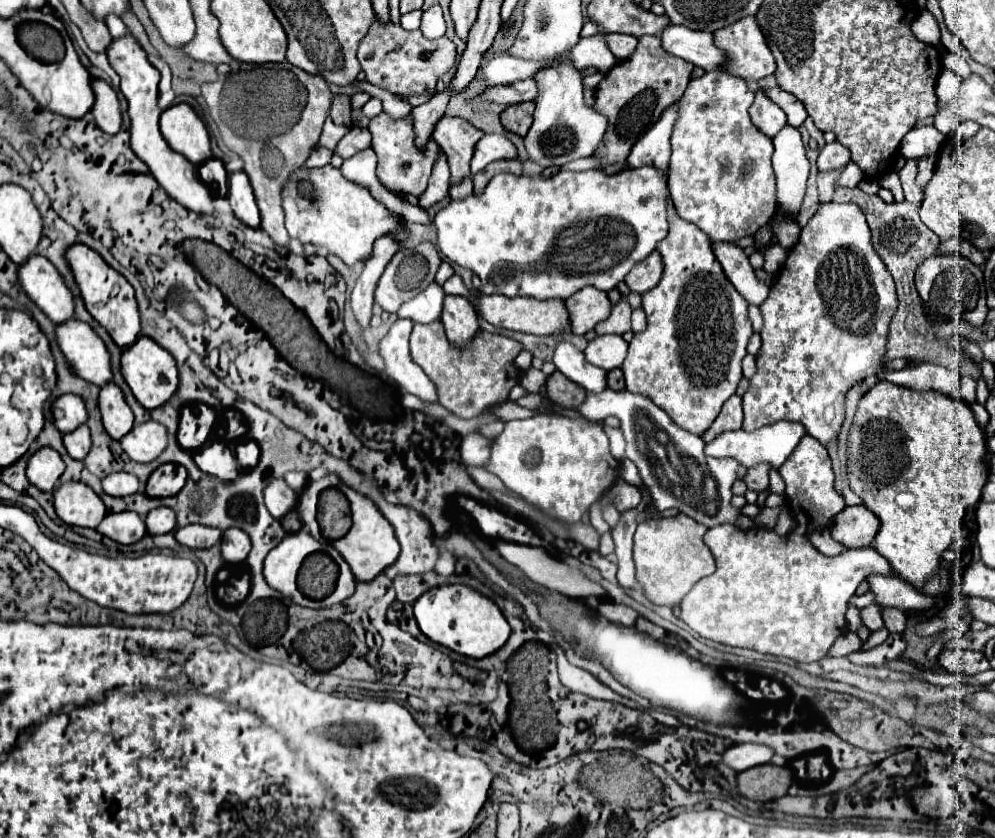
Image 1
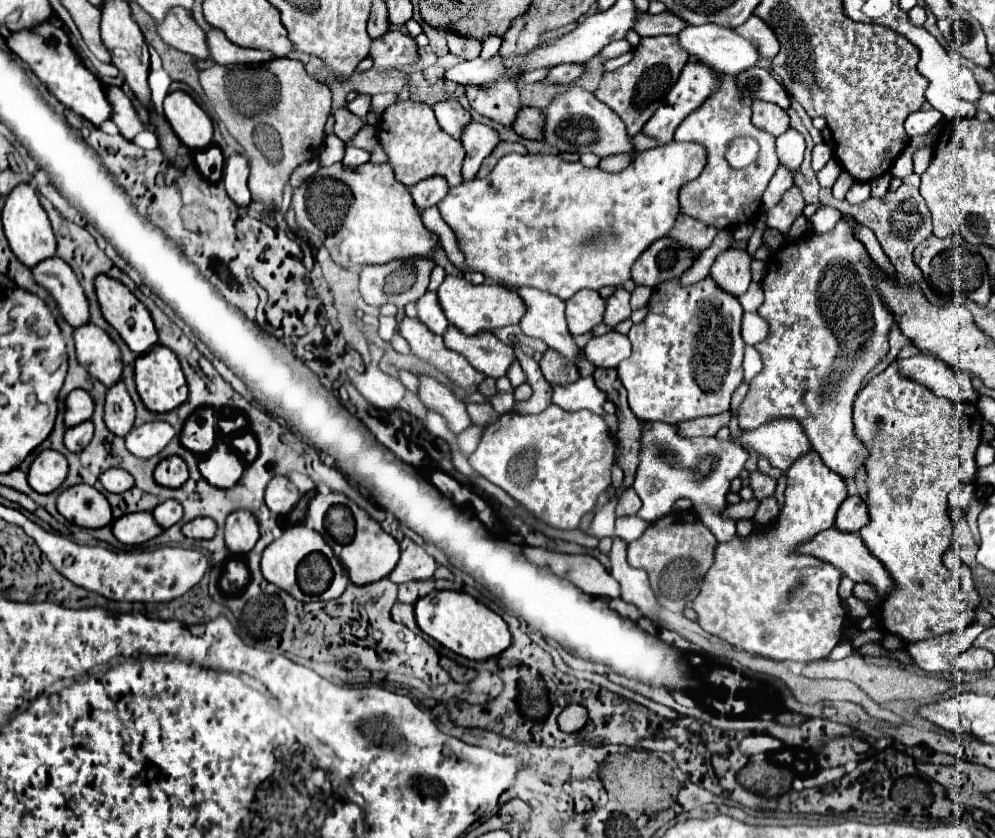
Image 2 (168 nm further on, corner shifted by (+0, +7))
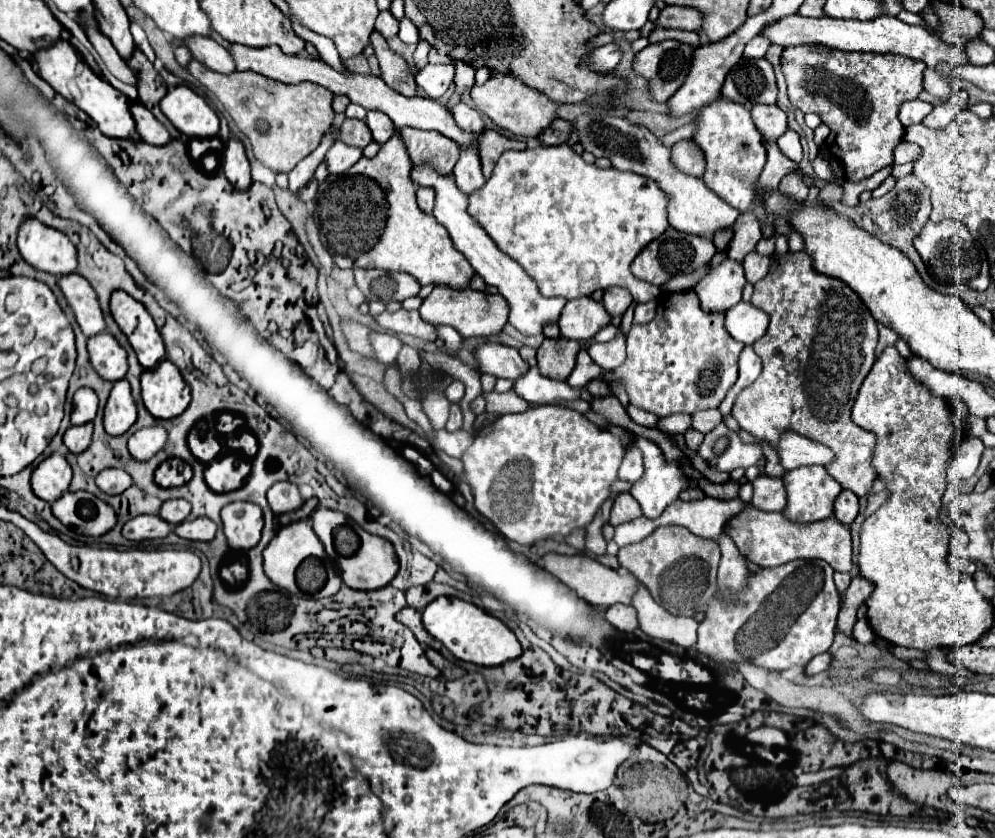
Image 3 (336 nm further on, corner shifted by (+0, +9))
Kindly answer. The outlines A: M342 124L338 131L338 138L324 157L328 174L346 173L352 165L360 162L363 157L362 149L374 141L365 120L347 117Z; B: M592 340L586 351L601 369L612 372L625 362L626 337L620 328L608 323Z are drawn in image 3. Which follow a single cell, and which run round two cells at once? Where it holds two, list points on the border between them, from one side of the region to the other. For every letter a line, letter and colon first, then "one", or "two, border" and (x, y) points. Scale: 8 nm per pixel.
A: two, border (337, 138), (346, 144), (361, 149)
B: two, border (618, 328), (612, 338), (605, 341), (593, 341)

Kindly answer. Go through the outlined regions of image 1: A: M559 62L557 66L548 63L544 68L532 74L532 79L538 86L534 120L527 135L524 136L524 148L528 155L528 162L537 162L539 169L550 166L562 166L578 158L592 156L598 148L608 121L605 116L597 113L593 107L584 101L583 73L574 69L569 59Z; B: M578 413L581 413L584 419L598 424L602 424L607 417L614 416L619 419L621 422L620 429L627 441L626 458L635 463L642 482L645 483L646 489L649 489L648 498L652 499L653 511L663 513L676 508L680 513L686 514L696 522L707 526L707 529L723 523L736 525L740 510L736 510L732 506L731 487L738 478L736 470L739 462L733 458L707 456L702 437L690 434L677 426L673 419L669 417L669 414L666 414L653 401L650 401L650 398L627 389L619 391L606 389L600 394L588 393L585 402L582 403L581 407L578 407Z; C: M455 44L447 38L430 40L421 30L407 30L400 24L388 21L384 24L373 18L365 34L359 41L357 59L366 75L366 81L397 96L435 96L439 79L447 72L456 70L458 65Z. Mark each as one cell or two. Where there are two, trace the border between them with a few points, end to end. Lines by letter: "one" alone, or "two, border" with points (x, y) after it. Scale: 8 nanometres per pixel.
A: one
B: one
C: one

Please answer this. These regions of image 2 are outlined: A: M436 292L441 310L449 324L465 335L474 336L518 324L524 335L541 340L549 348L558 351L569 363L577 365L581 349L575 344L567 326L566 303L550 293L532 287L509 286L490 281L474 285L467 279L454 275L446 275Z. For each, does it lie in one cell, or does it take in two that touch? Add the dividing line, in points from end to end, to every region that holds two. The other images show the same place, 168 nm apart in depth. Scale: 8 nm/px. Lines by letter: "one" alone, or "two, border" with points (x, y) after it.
A: two, border (498, 283), (512, 290), (522, 301), (524, 312), (518, 323)

